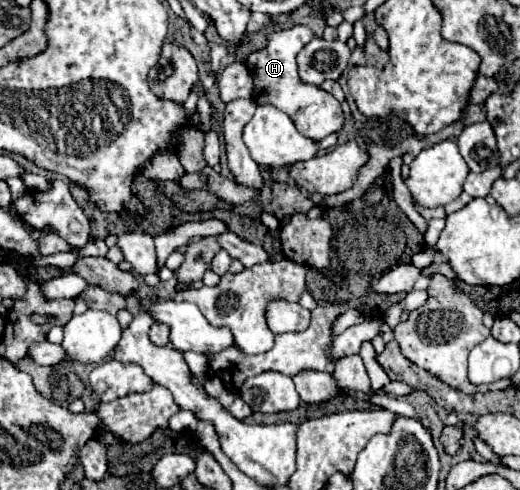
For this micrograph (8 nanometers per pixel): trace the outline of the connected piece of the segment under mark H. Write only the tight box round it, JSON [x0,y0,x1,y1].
[244,25,344,141]

